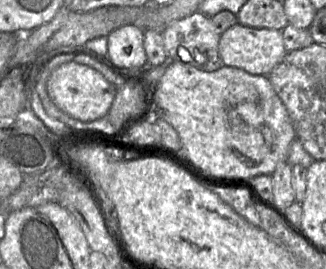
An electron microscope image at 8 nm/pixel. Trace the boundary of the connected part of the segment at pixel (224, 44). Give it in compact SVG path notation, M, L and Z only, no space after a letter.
M236 23L220 35L218 52L225 66L236 67L252 75L266 75L282 61L287 51L284 48L281 30L252 28Z

